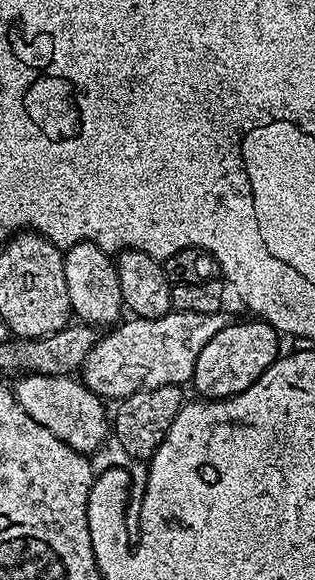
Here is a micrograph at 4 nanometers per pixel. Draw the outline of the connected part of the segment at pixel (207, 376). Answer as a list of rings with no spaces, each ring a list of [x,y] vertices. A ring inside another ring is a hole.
[[[257,317],[251,318],[251,320],[251,323],[227,322],[226,327],[220,329],[220,333],[216,333],[216,337],[212,337],[212,341],[208,341],[208,345],[204,345],[200,357],[196,357],[196,369],[194,370],[192,387],[195,387],[202,394],[199,396],[203,400],[230,399],[233,395],[239,395],[244,389],[248,389],[248,385],[255,383],[274,364],[274,360],[279,358],[279,332],[275,331],[274,326],[270,323]]]

